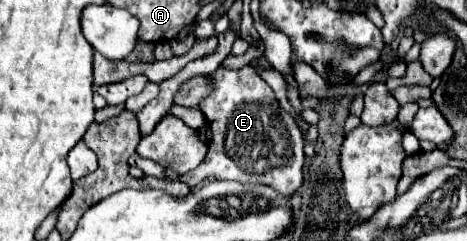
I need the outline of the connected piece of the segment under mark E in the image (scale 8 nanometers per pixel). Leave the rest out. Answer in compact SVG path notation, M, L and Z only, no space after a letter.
M218 68L208 76L212 92L200 102L200 110L212 130L204 162L180 176L190 188L208 176L216 180L236 180L242 184L266 184L282 192L288 200L302 186L304 144L292 116L278 104L274 90L250 68Z

